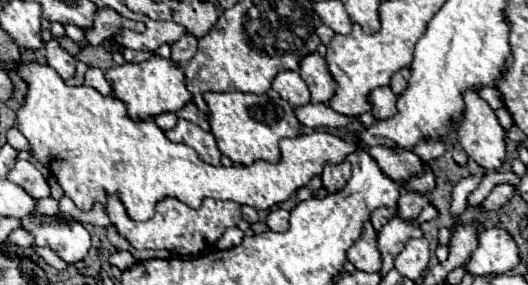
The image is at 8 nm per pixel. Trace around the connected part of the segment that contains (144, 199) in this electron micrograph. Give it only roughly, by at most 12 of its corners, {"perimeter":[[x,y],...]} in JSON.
{"perimeter":[[19,66],[17,126],[83,212],[167,196],[269,210],[355,150],[327,132],[281,162],[215,168],[151,118]]}

